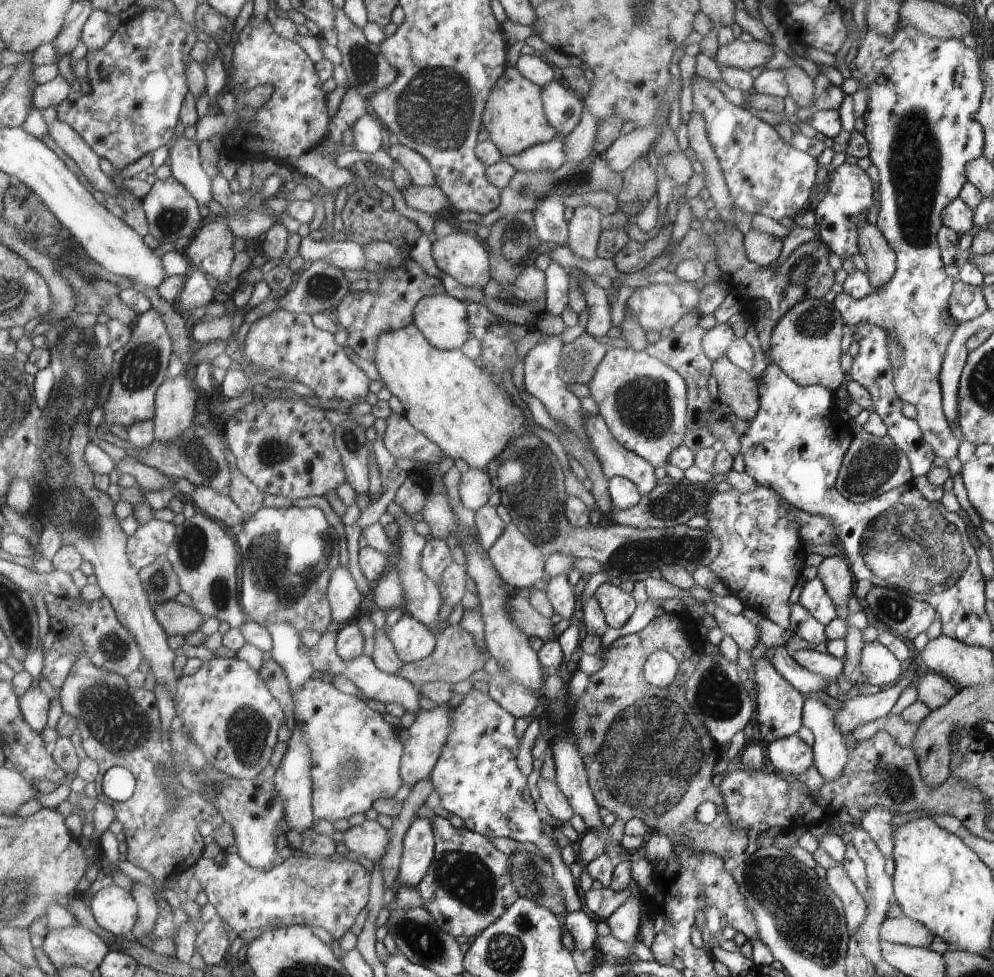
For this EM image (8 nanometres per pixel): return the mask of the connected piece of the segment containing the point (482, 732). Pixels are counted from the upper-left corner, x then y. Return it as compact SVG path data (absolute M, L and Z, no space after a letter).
M473 688L468 694L464 695L464 700L456 707L452 719L452 732L447 738L429 779L432 781L433 788L440 795L441 807L449 812L450 815L457 814L464 820L463 826L468 830L486 835L487 837L513 838L520 842L532 842L547 856L553 867L553 877L556 889L564 901L567 913L585 910L584 899L578 881L570 873L567 866L560 856L561 848L554 846L548 836L542 832L542 820L536 814L536 808L532 806L532 796L526 784L526 776L516 766L516 754L518 754L518 738L514 732L514 722L516 717L499 703L497 703L488 693L480 688Z

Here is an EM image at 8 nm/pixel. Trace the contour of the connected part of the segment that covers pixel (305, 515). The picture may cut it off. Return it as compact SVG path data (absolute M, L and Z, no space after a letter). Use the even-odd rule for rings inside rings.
M288 503L286 507L263 506L235 533L241 550L242 584L241 606L250 620L266 627L269 623L290 623L299 631L314 630L320 634L328 630L332 620L332 604L328 590L338 566L339 537L318 507L299 508Z

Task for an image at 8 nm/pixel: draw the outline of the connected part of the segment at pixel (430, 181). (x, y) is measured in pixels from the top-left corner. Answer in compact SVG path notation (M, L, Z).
M400 143L390 144L385 151L395 164L401 164L402 168L409 172L414 185L419 187L436 185L432 167L421 154Z

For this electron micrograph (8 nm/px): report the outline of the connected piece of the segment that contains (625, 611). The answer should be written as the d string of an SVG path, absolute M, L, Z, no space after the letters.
M610 583L598 586L593 596L599 602L610 629L617 629L626 624L636 608L636 602L630 593Z

